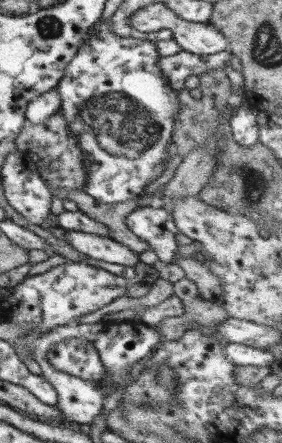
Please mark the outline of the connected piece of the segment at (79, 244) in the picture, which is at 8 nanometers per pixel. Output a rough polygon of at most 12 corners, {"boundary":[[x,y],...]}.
{"boundary":[[60,230],[76,250],[94,260],[134,267],[135,253],[110,236]]}

